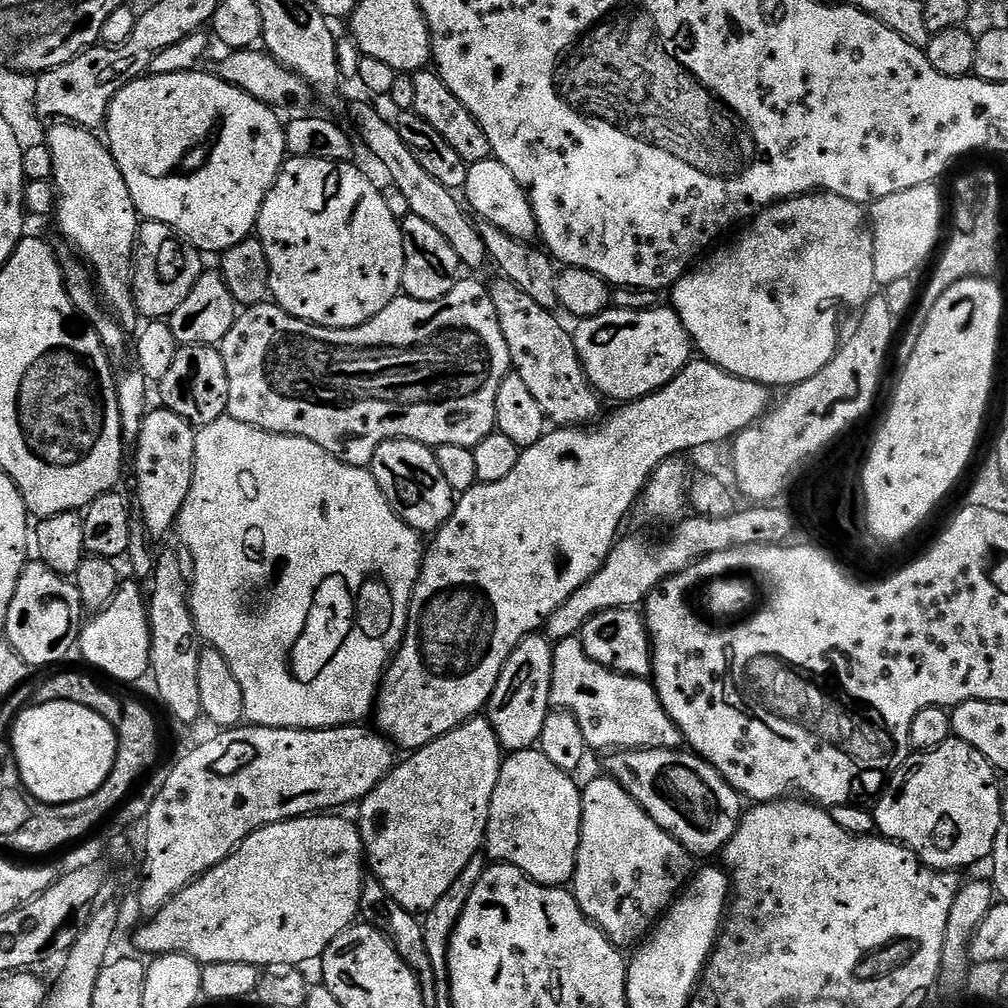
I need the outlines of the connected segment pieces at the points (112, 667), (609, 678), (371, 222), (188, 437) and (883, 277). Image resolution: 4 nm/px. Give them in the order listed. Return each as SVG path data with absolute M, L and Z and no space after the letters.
M135 579L117 583L116 593L112 601L102 611L91 617L92 621L85 623L80 629L78 641L78 652L84 655L88 664L93 664L100 672L113 676L116 680L140 680L147 677L150 672L148 659L150 658L150 634L148 633L148 605L146 603L146 592L139 588Z
M571 636L555 641L552 650L552 708L574 714L578 726L582 726L582 738L589 749L635 750L638 748L674 748L684 744L684 735L666 714L656 693L656 685L639 676L624 676L621 672L611 672L606 666L594 662L586 654L579 638Z
M297 156L285 159L274 186L266 194L262 202L262 210L258 214L255 235L262 242L268 259L268 290L271 299L279 304L282 310L289 312L294 318L317 324L323 328L353 328L362 326L370 318L374 318L381 310L401 295L402 270L404 269L404 247L402 246L402 230L400 221L390 214L386 207L383 191L375 188L358 169L355 163L330 162L318 158L298 158Z
M156 406L145 416L140 434L134 441L136 448L136 504L144 519L143 531L149 537L164 536L176 527L186 494L190 494L192 471L196 461L197 429L187 424L168 408Z
M935 183L914 186L910 190L890 194L871 205L870 227L877 285L887 286L898 282L898 278L915 277L916 271L927 262L928 255L937 251L942 232L940 236L940 192L936 187Z

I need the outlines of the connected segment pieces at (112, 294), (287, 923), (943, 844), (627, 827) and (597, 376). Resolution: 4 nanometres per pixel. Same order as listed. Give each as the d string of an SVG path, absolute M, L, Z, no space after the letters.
M56 122L51 127L46 132L46 143L52 155L52 180L58 197L54 204L54 221L61 234L69 240L67 243L94 273L94 283L103 303L121 317L133 315L132 258L136 250L138 213L130 198L130 190L126 190L126 178L122 178L122 170L118 170L107 143L101 137L99 140L95 131L67 122Z
M313 814L310 816L299 816L293 820L283 820L277 824L266 824L264 827L258 829L256 832L250 833L246 839L237 846L234 852L231 852L229 856L224 859L218 866L214 866L207 874L204 876L199 876L195 882L192 884L187 884L178 895L173 896L170 902L166 902L161 906L158 911L154 913L151 917L152 920L149 924L144 924L136 932L136 944L144 952L152 952L153 957L165 956L166 954L186 954L190 958L194 958L200 965L213 964L214 962L246 962L247 964L255 964L257 966L265 966L264 964L276 964L272 966L304 966L300 964L308 964L311 960L319 961L324 955L326 946L330 946L330 942L334 942L334 938L338 938L338 934L342 934L346 929L352 927L354 921L357 919L358 913L360 911L360 899L362 898L362 890L364 889L366 883L366 857L364 854L364 843L360 837L360 829L355 823L352 824L348 820L343 820L343 815L340 814Z
M953 738L934 750L913 751L905 758L902 767L892 773L875 801L876 832L886 840L904 845L926 867L942 872L968 868L979 860L987 861L996 845L998 830L1002 826L1002 810L1006 806L1006 800L1000 797L1000 784L996 779L998 773L990 761L982 758L974 746L961 740Z
M600 774L597 780L592 780L582 788L582 826L580 827L580 845L578 846L578 854L576 855L576 872L570 881L571 891L574 893L578 906L582 910L582 914L586 914L586 918L600 927L606 934L606 938L610 938L610 942L616 948L628 950L628 947L639 945L641 941L648 936L656 927L658 921L665 915L672 903L680 895L685 887L686 881L693 875L694 867L693 857L688 849L682 847L675 838L666 830L662 830L662 826L658 826L658 822L654 822L654 818L650 818L646 814L646 810L642 810L642 806L638 806L638 802L634 802L634 798L630 798L630 794L626 794L626 790L622 790L622 786L613 780L607 774Z
M615 306L594 318L579 321L574 328L576 353L584 367L586 378L601 397L609 396L616 402L641 400L662 386L669 384L688 365L694 356L694 345L682 318L671 306L657 306L651 310L622 310Z

